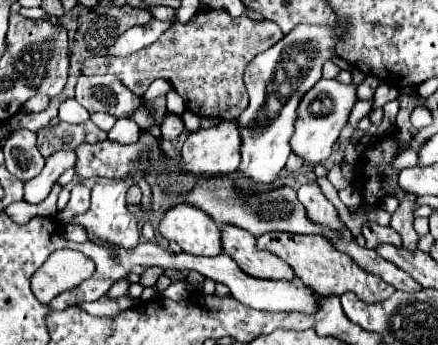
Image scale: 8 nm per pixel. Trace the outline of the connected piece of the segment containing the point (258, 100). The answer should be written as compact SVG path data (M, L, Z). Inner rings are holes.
M338 20L334 28L322 28L314 24L298 24L278 44L260 52L244 72L244 84L250 96L248 108L238 116L242 130L242 162L240 170L256 182L274 182L280 170L286 166L290 154L290 136L294 134L294 116L298 112L298 100L322 78L324 62L338 60L336 46L350 28L348 20Z

